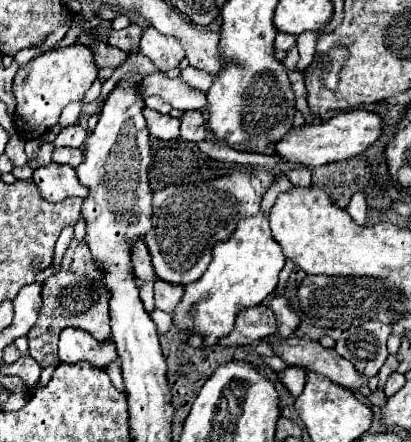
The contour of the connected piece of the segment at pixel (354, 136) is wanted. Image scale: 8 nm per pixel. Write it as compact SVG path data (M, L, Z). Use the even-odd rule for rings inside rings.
M341 111L329 121L323 121L319 125L303 125L303 127L293 127L287 131L283 139L275 143L275 155L289 163L297 165L307 165L307 167L319 167L325 163L333 161L343 161L349 157L355 157L363 153L373 141L379 139L381 135L381 117L369 111Z

